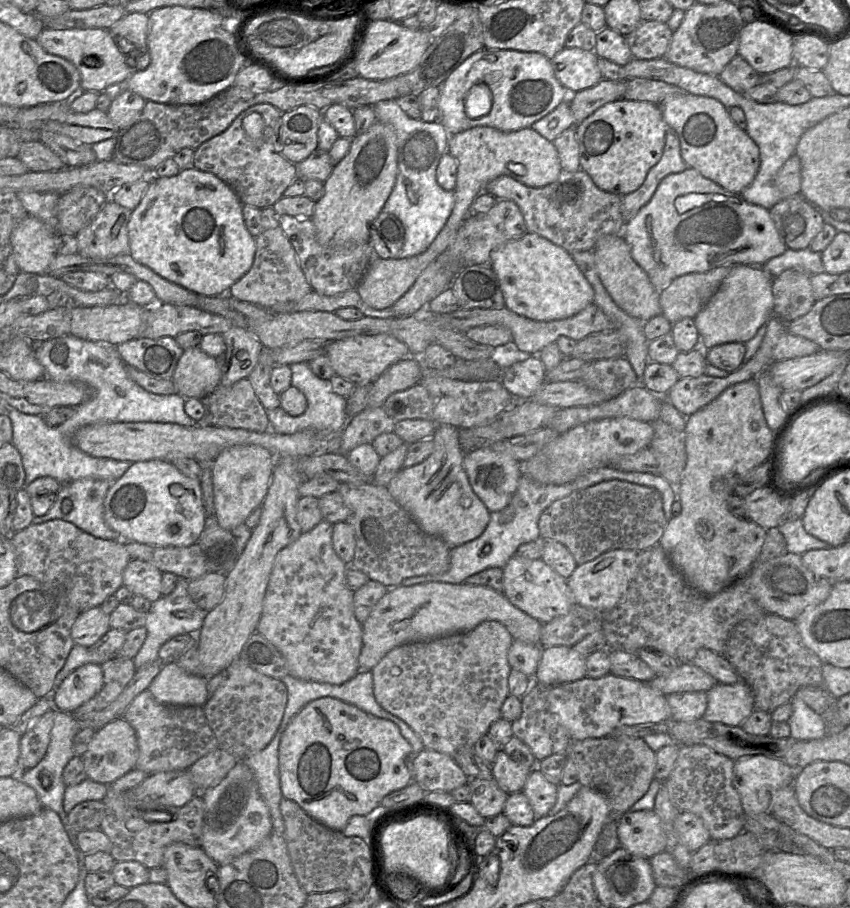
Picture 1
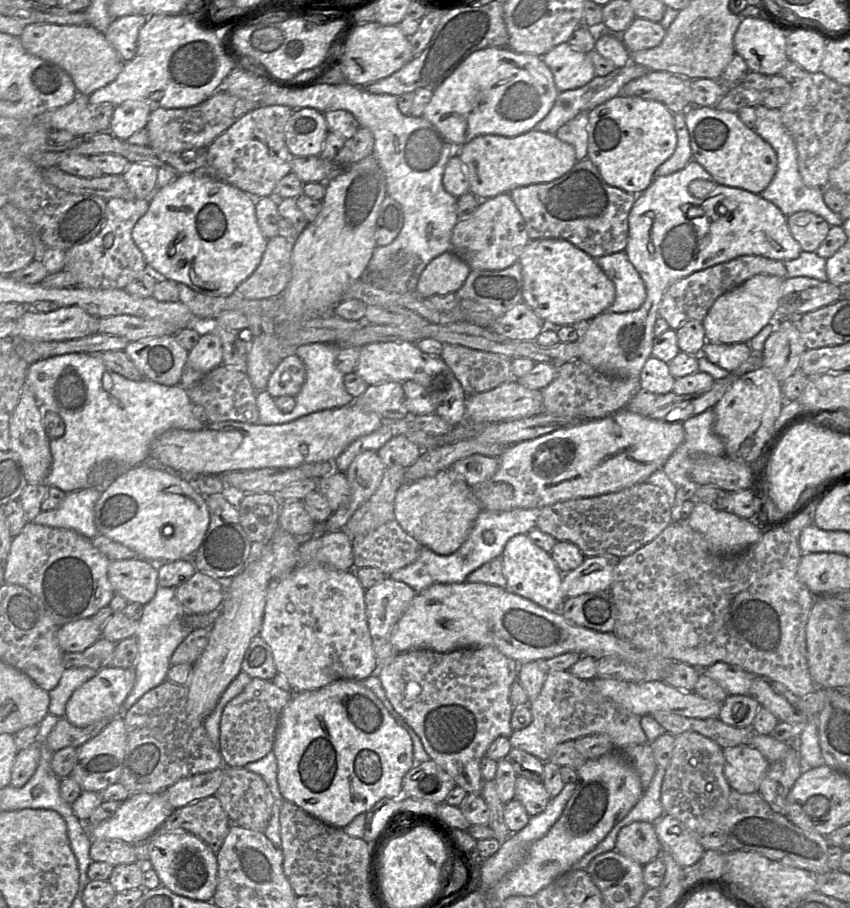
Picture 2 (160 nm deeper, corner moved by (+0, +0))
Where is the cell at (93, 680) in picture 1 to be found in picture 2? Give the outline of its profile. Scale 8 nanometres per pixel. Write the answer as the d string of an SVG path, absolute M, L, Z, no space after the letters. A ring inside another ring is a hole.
M107 666L97 672L90 680L77 688L69 698L65 716L69 722L78 727L86 727L102 720L111 720L122 716L122 706L134 687L136 680L133 668Z

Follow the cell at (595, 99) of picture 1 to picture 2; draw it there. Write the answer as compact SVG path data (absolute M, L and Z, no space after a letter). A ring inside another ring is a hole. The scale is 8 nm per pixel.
M650 71L625 84L618 96L640 97L664 104L672 113L692 107L690 80L668 72Z

